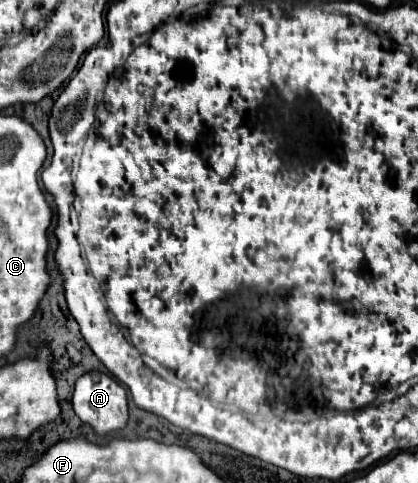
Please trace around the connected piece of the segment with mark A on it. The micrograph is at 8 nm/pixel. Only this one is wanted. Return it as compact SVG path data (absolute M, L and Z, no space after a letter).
M89 371L83 377L79 377L79 381L75 383L71 401L73 401L73 409L77 417L83 423L89 423L99 435L107 435L117 429L123 429L127 423L127 393L115 379L111 379L105 373Z

